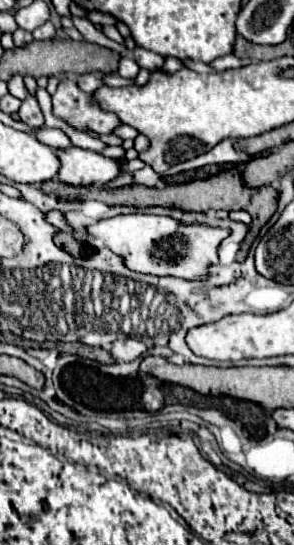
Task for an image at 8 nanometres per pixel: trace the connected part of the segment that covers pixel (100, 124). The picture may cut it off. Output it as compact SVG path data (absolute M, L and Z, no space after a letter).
M60 75L60 87L52 95L52 111L64 123L78 131L94 131L98 135L110 135L122 125L118 115L104 111L92 93L78 87L76 77Z

